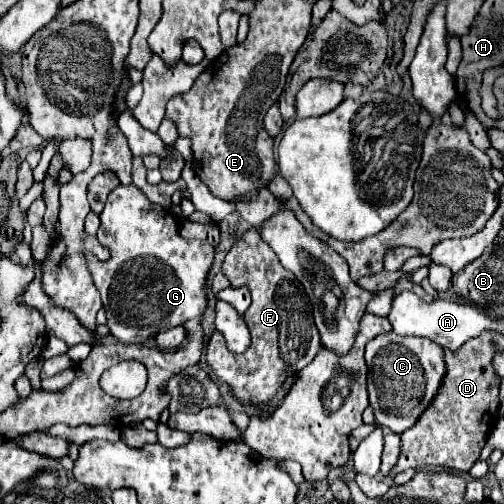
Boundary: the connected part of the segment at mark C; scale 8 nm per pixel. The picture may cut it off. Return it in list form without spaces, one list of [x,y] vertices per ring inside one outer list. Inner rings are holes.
[[[395,332],[379,334],[379,336],[375,336],[375,340],[371,340],[367,344],[367,348],[365,348],[365,360],[367,360],[367,366],[369,366],[369,380],[367,380],[369,406],[373,408],[375,422],[379,426],[389,428],[395,434],[403,434],[407,428],[413,428],[415,426],[415,422],[425,412],[425,408],[431,404],[431,400],[435,400],[435,396],[439,394],[443,376],[447,372],[443,354],[445,354],[443,348],[431,344],[431,340],[399,336]]]

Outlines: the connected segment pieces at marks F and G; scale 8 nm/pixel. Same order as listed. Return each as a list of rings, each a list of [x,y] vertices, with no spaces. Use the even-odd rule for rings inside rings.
[[[255,228],[239,236],[239,240],[227,252],[221,270],[229,278],[231,286],[249,286],[251,290],[253,302],[245,312],[247,326],[251,330],[251,346],[243,354],[231,354],[225,348],[223,336],[215,332],[207,340],[207,362],[219,380],[231,386],[233,396],[241,404],[265,404],[277,394],[285,374],[291,372],[299,358],[311,360],[321,350],[311,304],[301,282],[279,264],[275,252],[263,244]]]
[[[119,186],[107,198],[107,204],[101,212],[101,226],[97,230],[97,238],[103,246],[111,250],[109,262],[99,262],[95,256],[87,258],[87,268],[97,286],[103,308],[107,312],[107,326],[113,336],[123,344],[139,344],[155,338],[161,330],[175,328],[185,324],[187,320],[203,314],[207,296],[205,296],[205,280],[207,268],[213,264],[215,248],[201,240],[187,240],[179,234],[177,216],[153,202],[137,186]]]

